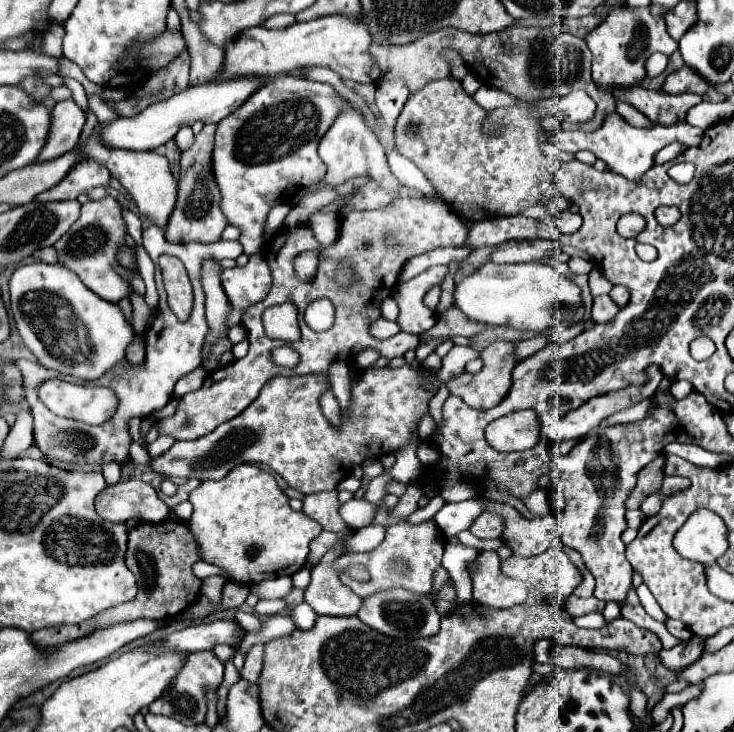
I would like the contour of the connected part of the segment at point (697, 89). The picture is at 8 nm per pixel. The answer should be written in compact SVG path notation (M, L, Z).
M688 65L680 67L678 71L670 73L666 77L666 83L662 87L666 93L686 93L686 91L692 91L692 93L706 93L710 89L708 81L704 81L696 69L688 69Z

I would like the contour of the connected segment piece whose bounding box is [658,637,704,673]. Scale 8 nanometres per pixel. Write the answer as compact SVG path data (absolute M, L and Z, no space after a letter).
M692 637L690 641L682 643L682 645L676 645L672 649L662 649L658 653L658 657L660 657L660 663L666 669L670 669L674 673L680 673L680 669L686 669L688 665L692 665L700 659L702 649L704 649L704 639Z

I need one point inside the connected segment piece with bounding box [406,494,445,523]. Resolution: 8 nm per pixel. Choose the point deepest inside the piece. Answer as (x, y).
(437, 502)

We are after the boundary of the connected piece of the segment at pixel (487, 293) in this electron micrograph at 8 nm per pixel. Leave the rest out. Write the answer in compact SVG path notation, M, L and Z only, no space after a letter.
M486 263L476 273L456 285L454 305L468 317L492 327L512 327L518 331L544 331L572 327L584 319L580 287L560 275L548 263L496 265Z

